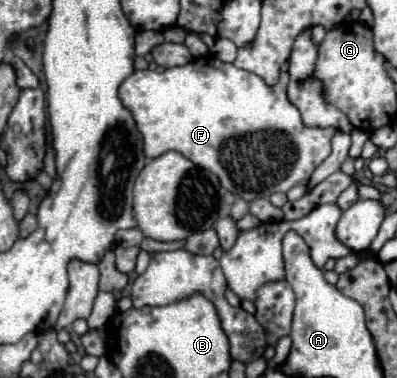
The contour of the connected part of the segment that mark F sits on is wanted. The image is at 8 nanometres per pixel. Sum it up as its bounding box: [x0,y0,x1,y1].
[119,54,337,202]

